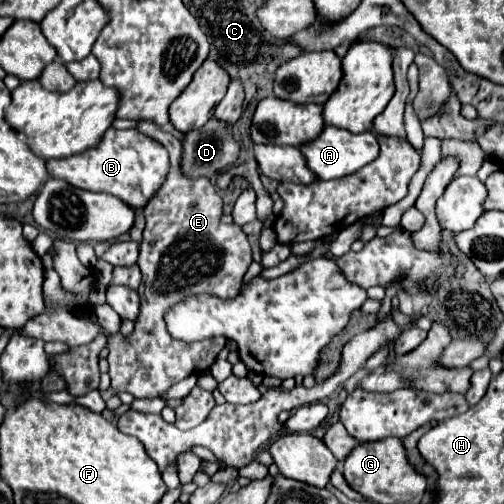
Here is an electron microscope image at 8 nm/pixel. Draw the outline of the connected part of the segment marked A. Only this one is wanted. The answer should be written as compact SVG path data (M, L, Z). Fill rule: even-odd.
M325 126L323 132L315 140L311 140L311 144L303 144L303 146L299 146L299 150L303 152L307 168L311 168L311 172L315 172L317 178L321 178L321 180L349 176L379 156L379 144L377 144L377 138L373 132L351 134L351 132L339 130L335 126Z

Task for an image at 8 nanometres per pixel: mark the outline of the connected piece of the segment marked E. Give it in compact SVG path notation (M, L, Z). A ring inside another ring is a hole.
M147 120L139 122L139 132L155 138L169 150L171 170L161 190L143 210L147 224L137 262L143 274L139 288L141 314L135 320L135 330L127 340L121 338L119 332L113 334L107 360L111 390L129 392L135 398L157 398L171 384L191 374L199 374L197 370L211 368L217 354L227 344L227 338L209 338L201 342L181 342L171 338L163 322L165 310L185 296L193 296L197 292L209 292L219 298L237 296L253 258L245 232L237 224L221 222L223 202L209 178L187 178L183 174L183 142Z

